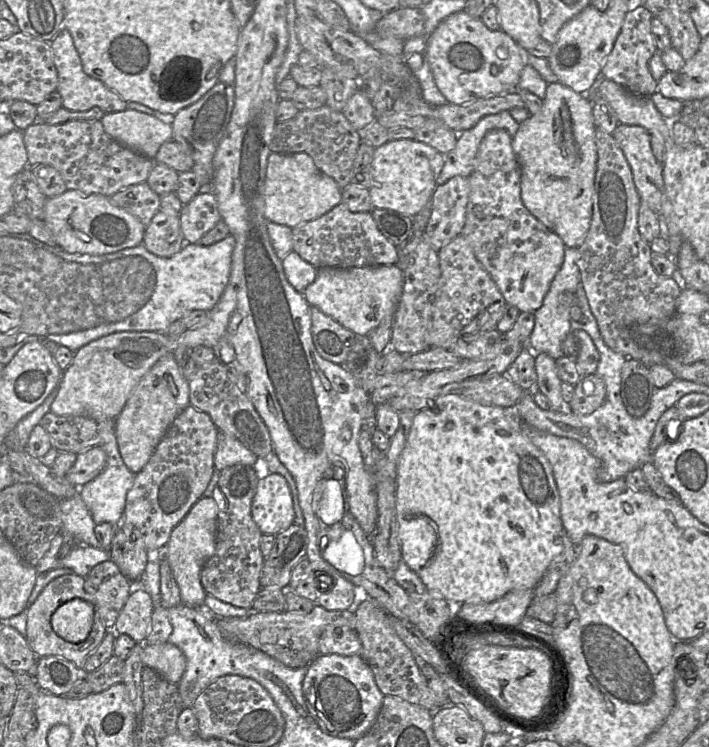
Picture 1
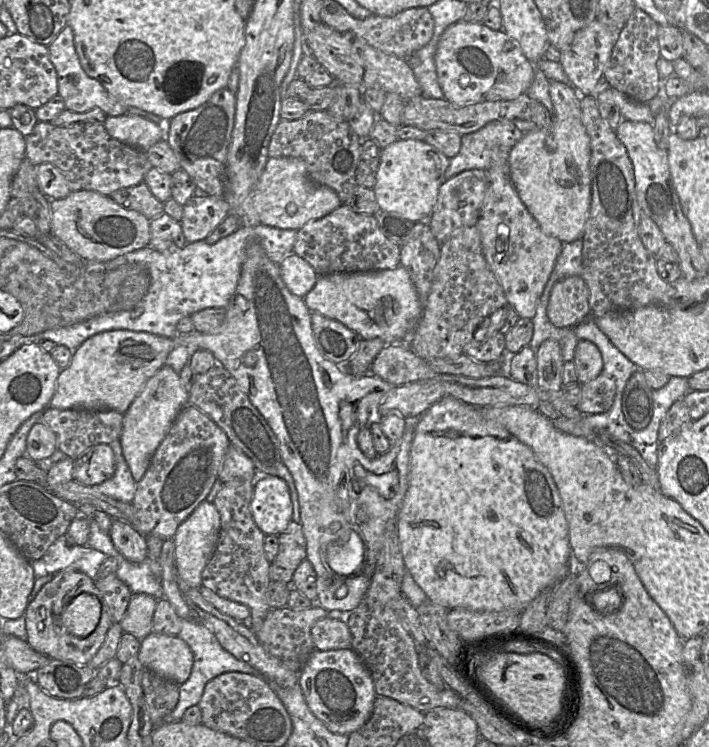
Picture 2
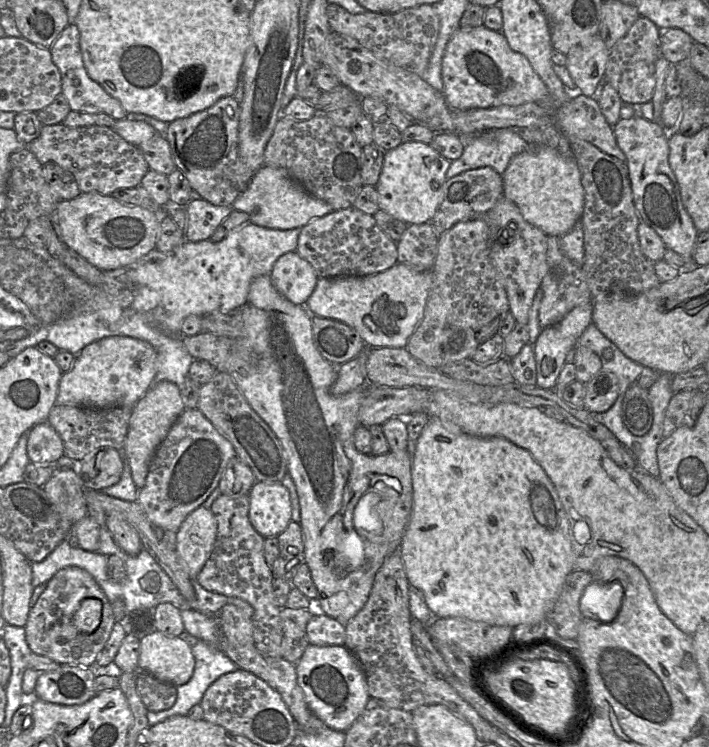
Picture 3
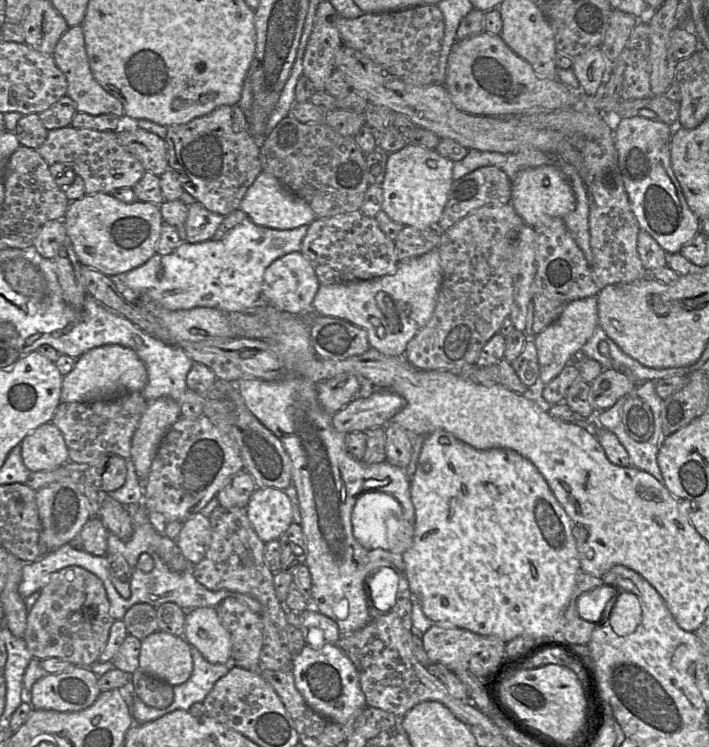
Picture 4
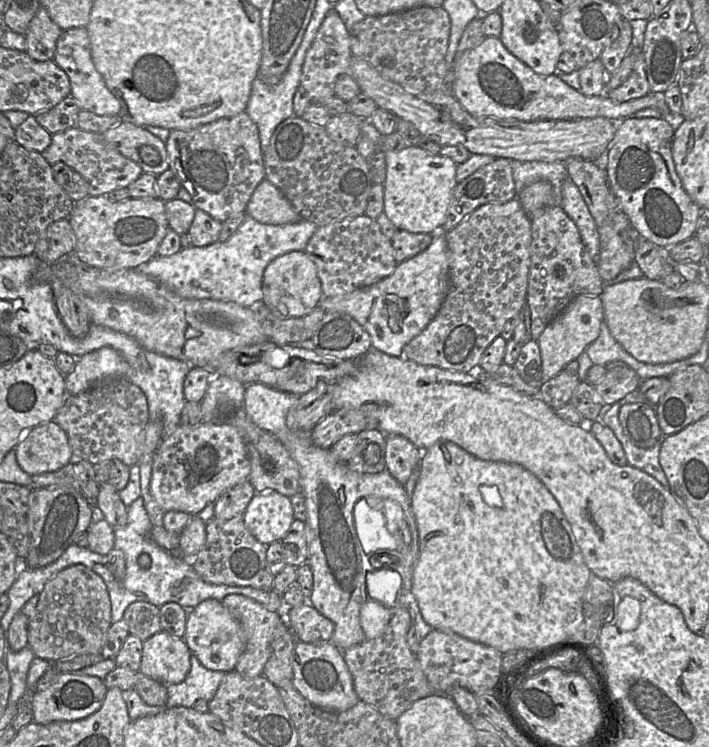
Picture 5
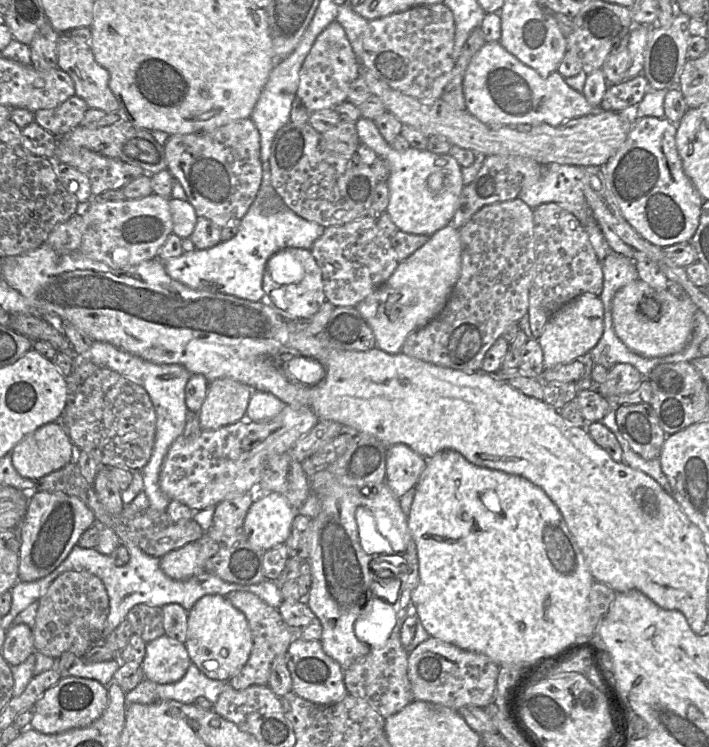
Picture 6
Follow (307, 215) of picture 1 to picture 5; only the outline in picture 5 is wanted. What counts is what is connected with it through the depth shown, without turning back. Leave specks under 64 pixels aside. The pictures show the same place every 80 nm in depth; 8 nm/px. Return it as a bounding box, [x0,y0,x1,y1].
[246,179,304,225]

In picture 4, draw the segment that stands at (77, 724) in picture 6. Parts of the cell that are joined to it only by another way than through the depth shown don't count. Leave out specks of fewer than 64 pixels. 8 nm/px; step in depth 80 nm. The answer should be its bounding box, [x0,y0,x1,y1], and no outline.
[31,666,101,712]

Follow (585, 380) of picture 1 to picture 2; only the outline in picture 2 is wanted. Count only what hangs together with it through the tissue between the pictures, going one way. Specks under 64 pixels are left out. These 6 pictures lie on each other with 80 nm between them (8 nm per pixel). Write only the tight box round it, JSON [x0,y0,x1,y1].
[576,372,616,414]

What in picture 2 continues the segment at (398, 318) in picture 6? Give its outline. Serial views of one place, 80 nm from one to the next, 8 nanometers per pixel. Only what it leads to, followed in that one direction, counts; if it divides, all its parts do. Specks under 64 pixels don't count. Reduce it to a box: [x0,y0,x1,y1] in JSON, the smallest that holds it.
[303,265,423,345]

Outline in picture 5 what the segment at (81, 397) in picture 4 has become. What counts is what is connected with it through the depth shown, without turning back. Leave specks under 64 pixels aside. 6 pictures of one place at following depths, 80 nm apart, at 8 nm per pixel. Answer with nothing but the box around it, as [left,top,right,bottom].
[65,347,128,395]

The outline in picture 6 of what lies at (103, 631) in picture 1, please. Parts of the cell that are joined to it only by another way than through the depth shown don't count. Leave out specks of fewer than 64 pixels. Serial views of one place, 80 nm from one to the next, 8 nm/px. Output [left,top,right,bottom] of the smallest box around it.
[31,570,109,659]

